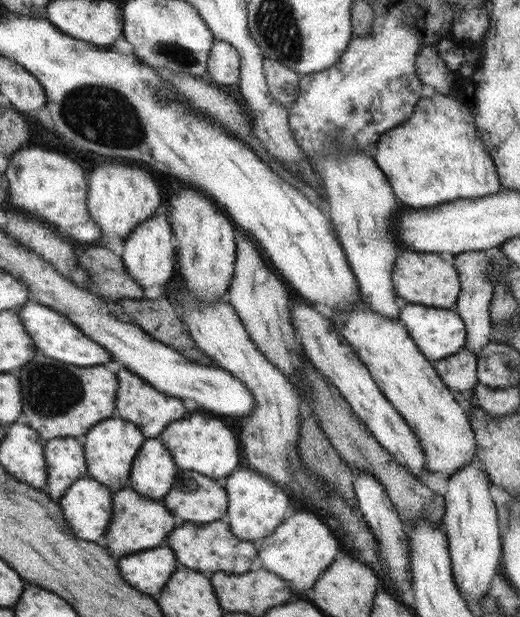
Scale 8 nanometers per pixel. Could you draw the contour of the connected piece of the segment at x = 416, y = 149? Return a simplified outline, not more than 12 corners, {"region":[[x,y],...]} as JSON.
{"region":[[435,93],[375,163],[413,209],[502,193],[474,113]]}

